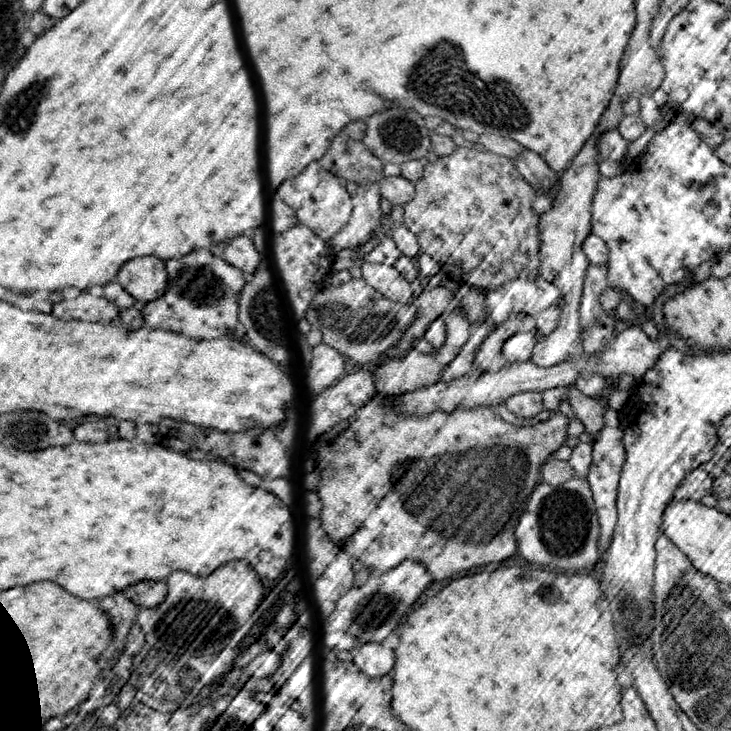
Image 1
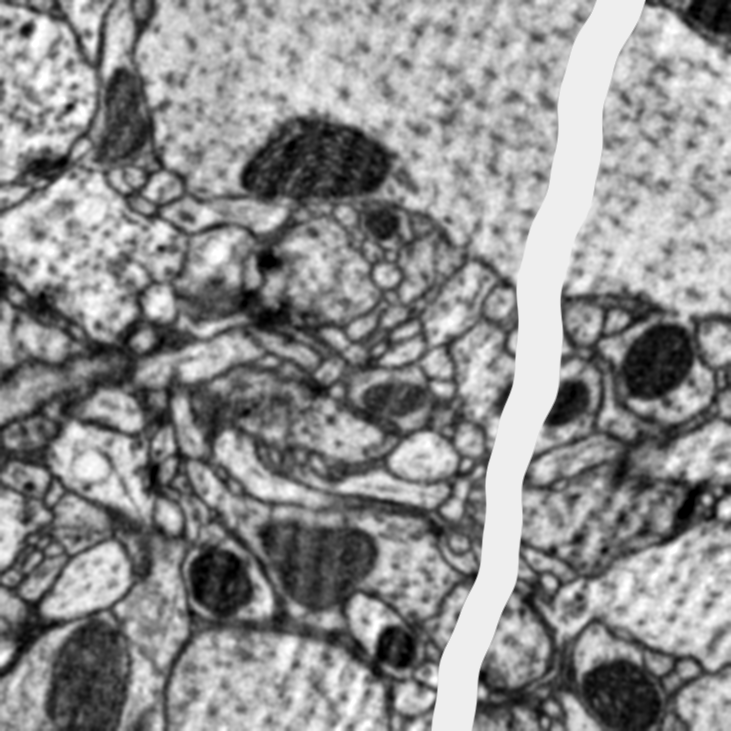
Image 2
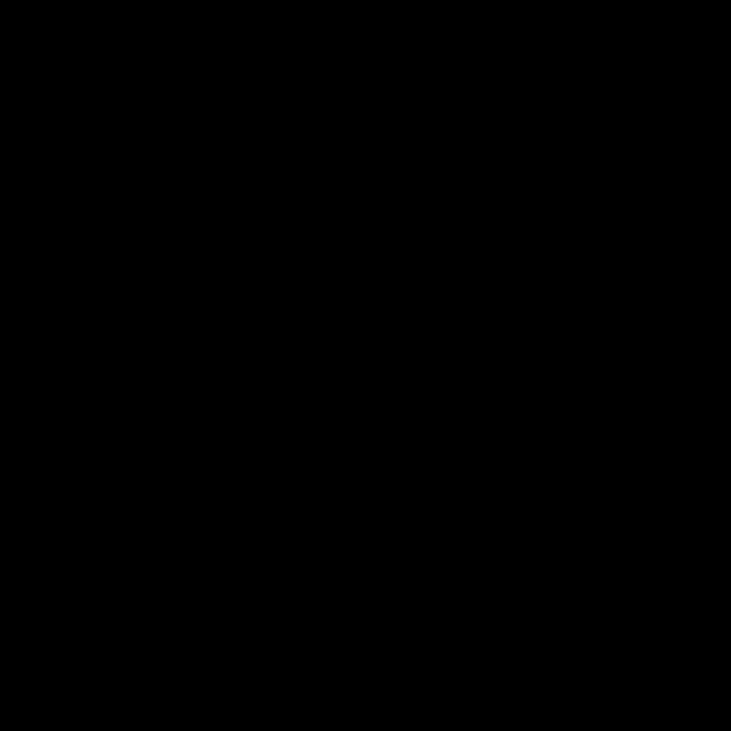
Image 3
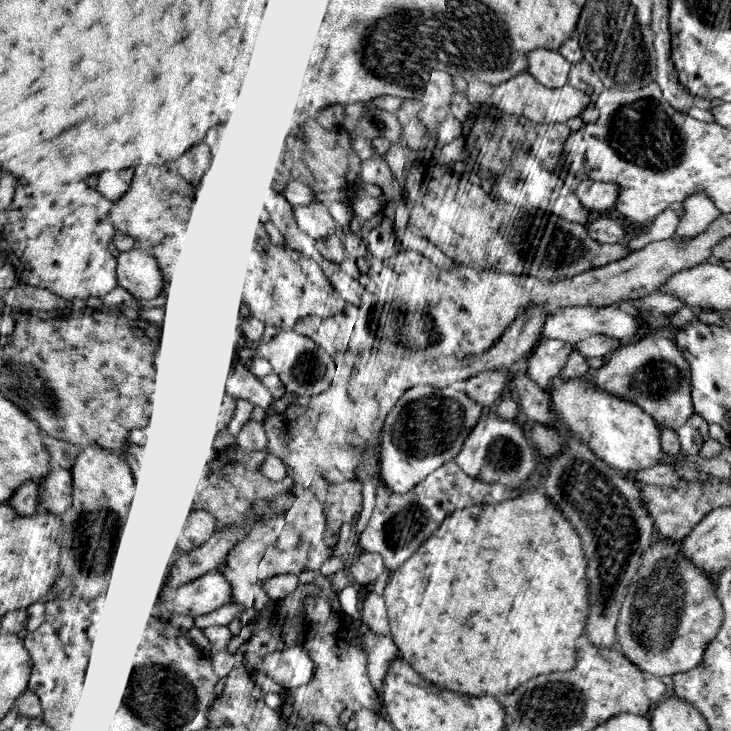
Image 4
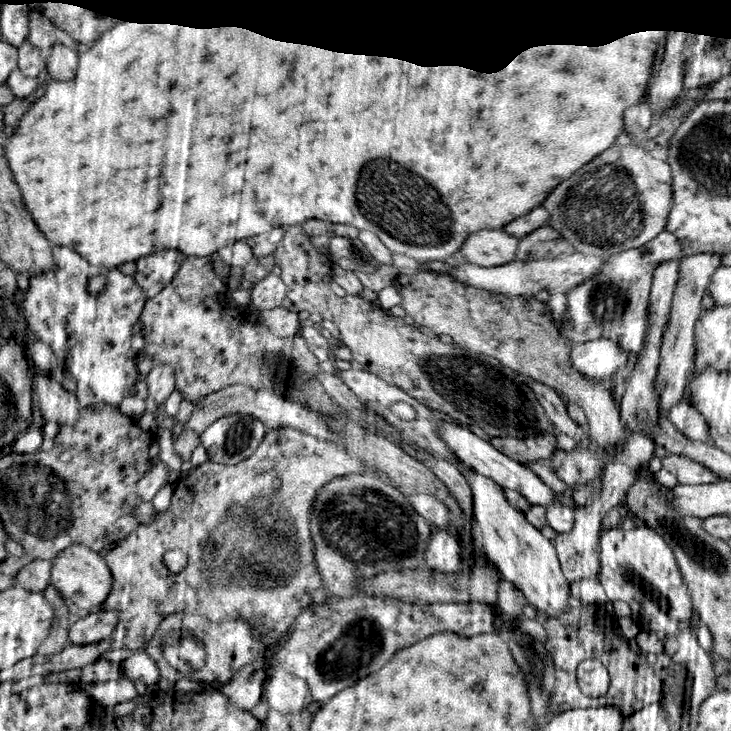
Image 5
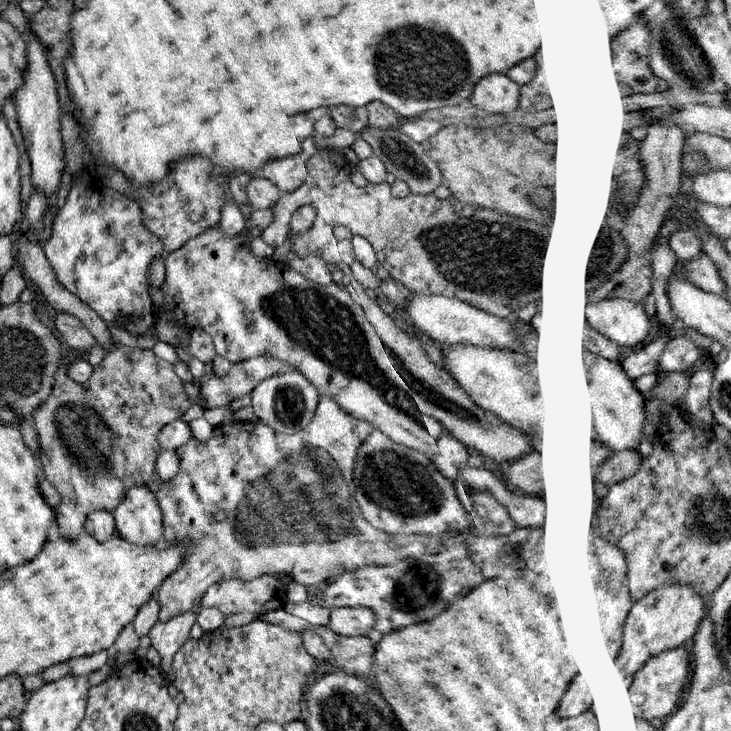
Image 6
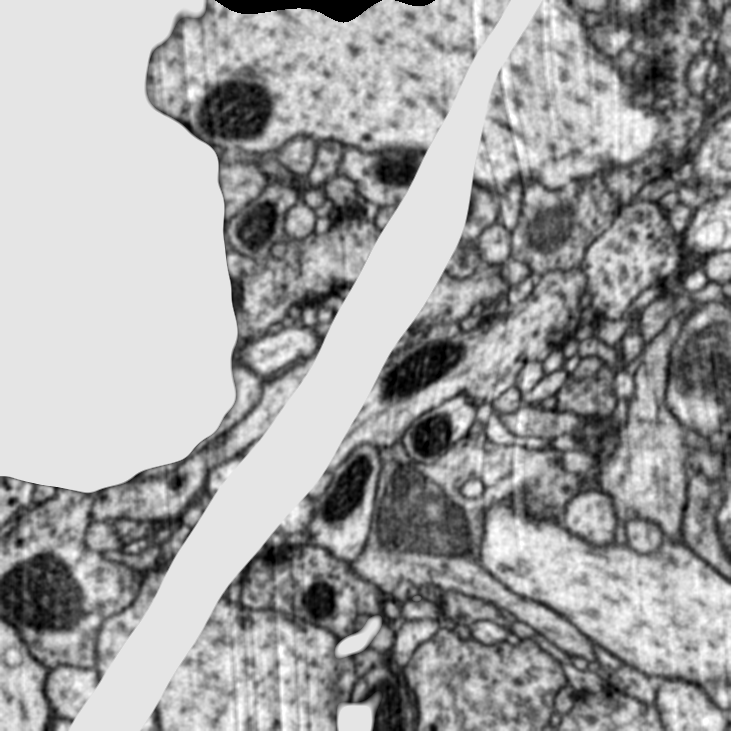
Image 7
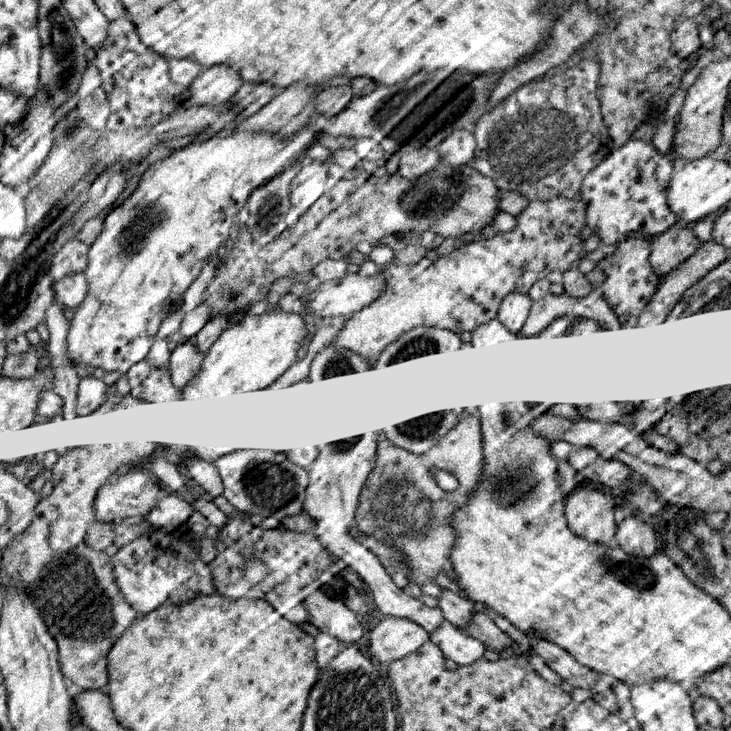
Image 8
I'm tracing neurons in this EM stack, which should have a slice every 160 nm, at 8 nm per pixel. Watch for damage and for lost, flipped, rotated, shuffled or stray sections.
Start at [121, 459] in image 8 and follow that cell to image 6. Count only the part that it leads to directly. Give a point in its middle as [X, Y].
[682, 513]

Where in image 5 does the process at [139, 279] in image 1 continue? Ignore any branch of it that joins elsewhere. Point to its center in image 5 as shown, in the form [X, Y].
[20, 244]

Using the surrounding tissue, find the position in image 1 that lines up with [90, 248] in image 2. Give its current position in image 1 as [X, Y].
[666, 210]

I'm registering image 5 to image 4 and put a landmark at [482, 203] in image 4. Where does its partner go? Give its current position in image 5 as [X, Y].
[429, 353]

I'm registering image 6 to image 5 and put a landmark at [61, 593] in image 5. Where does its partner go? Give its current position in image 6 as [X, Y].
[123, 556]

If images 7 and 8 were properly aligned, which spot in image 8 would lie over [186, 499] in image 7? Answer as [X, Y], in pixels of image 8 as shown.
[206, 505]

